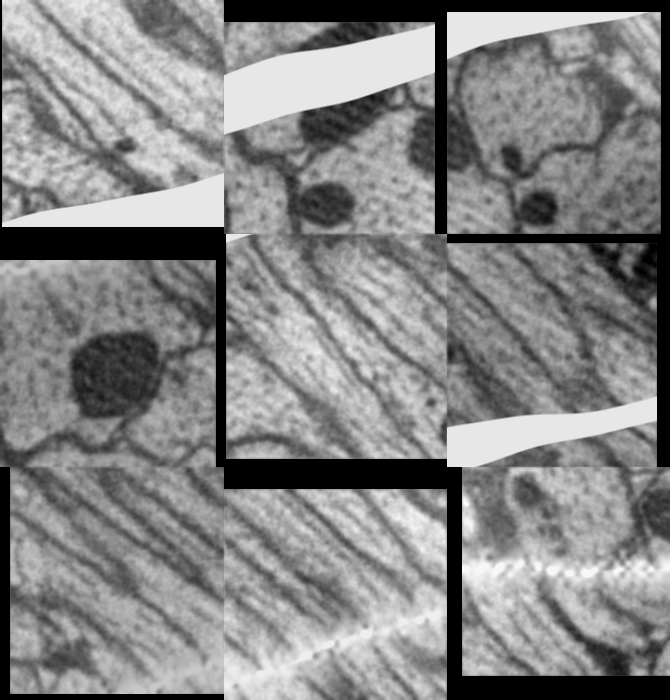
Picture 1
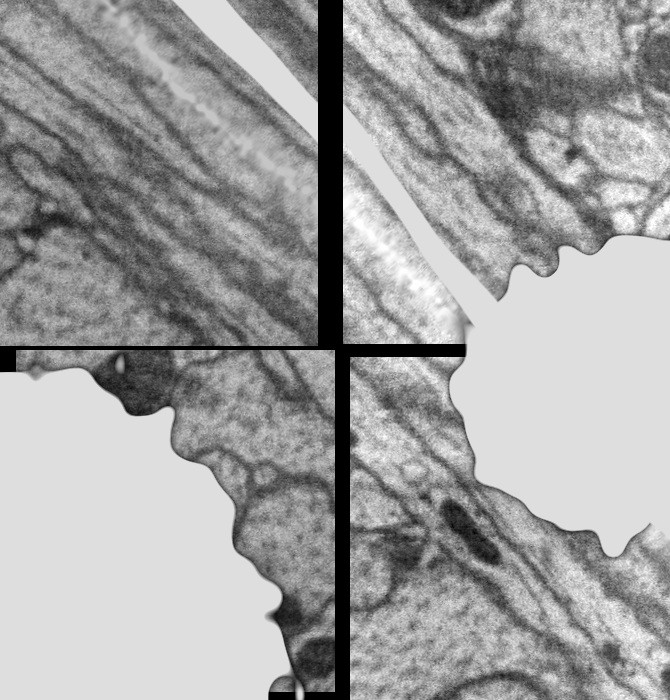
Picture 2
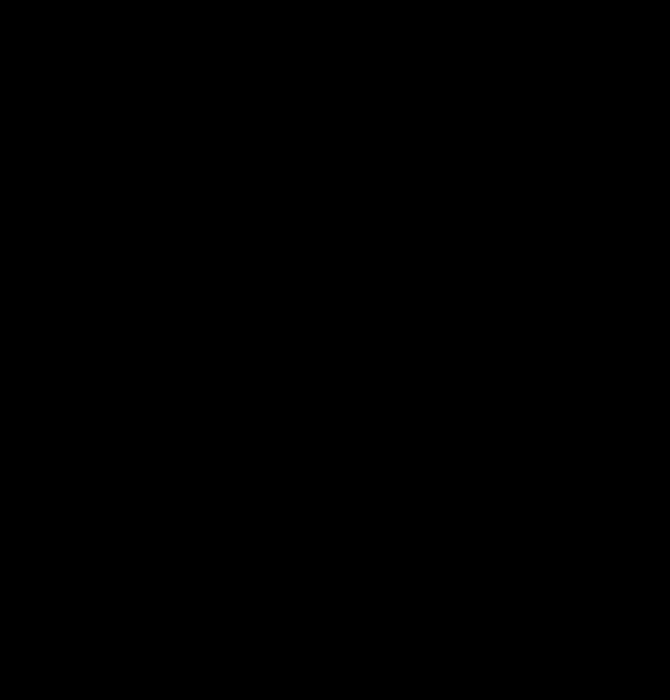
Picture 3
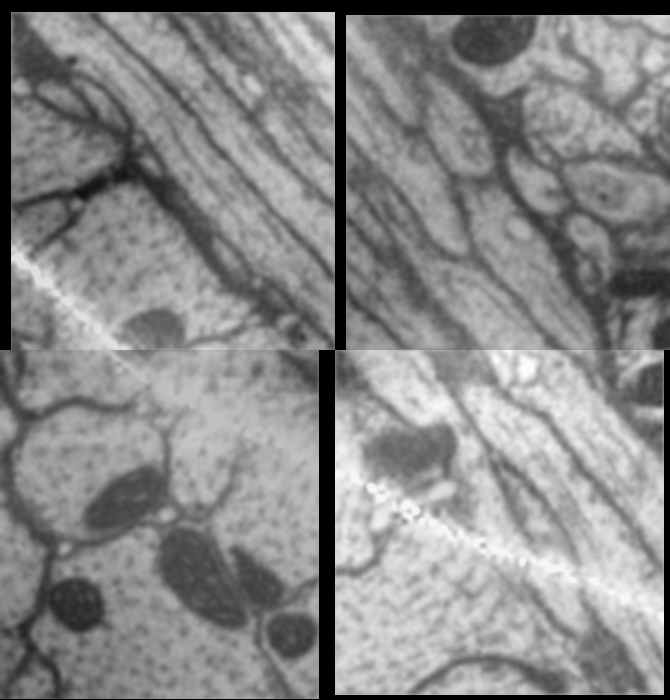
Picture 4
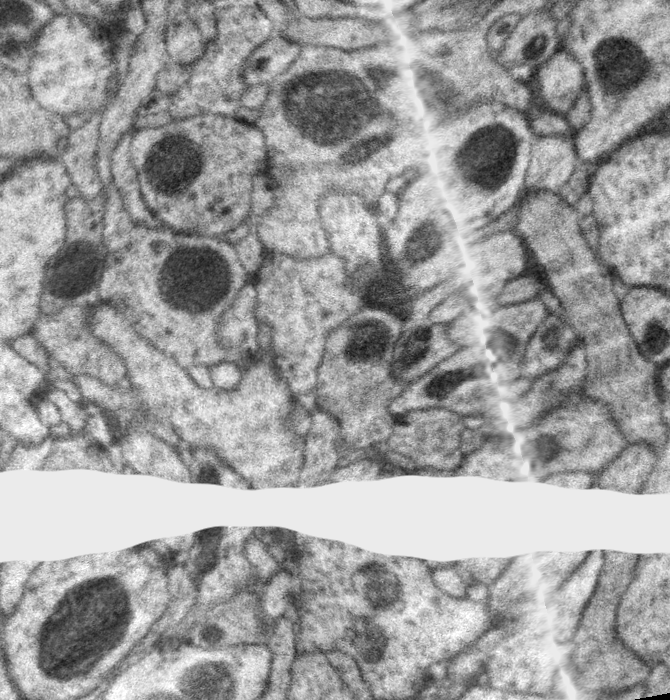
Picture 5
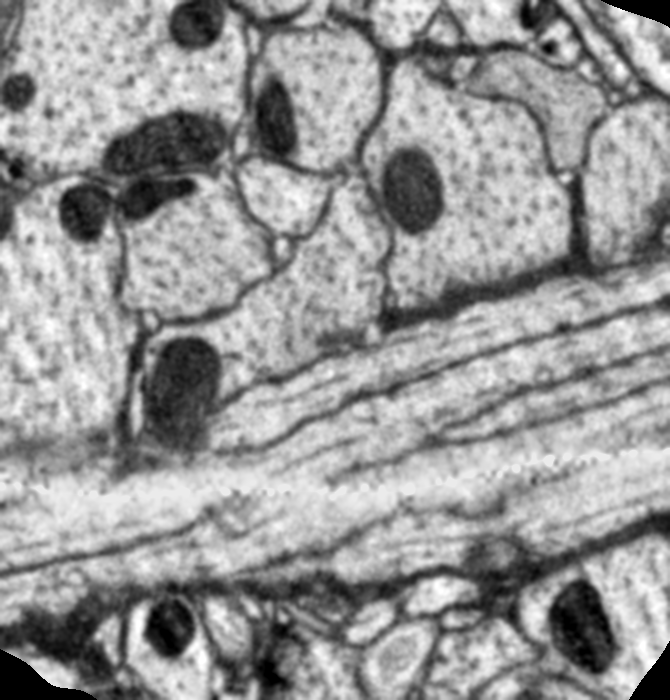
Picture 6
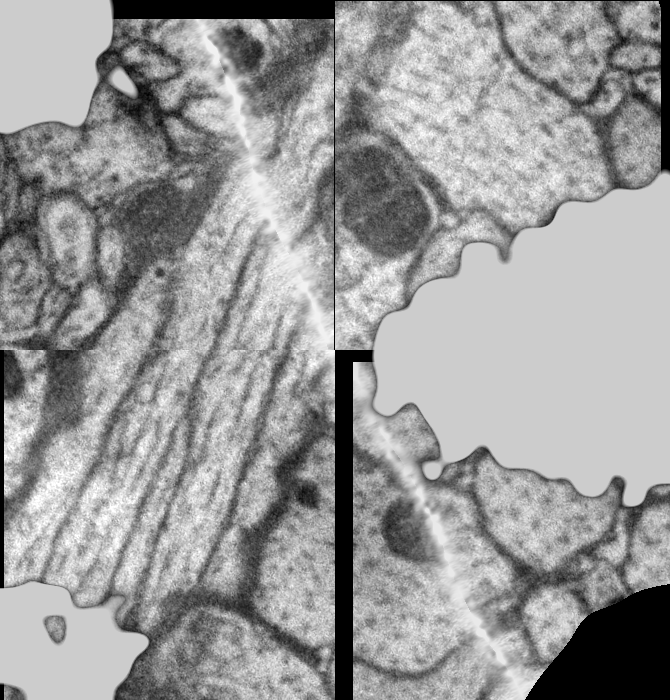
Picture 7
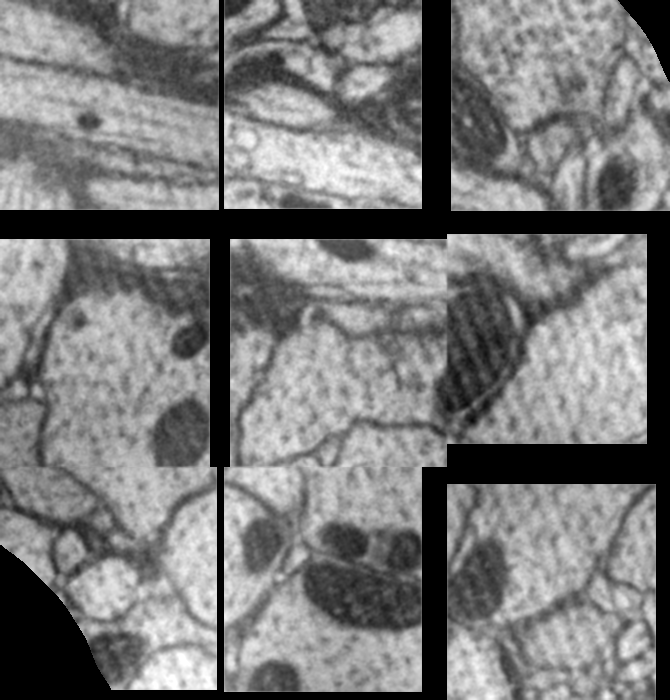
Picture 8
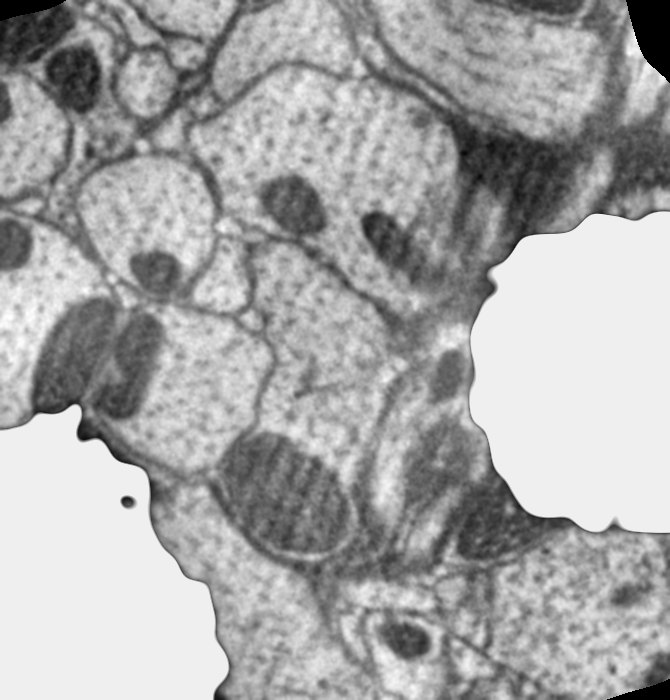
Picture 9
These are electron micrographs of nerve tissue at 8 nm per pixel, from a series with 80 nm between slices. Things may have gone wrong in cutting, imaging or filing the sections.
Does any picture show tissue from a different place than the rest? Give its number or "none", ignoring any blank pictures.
5

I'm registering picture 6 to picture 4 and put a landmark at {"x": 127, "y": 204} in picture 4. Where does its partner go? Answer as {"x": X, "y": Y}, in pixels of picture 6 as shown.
{"x": 548, "y": 223}

